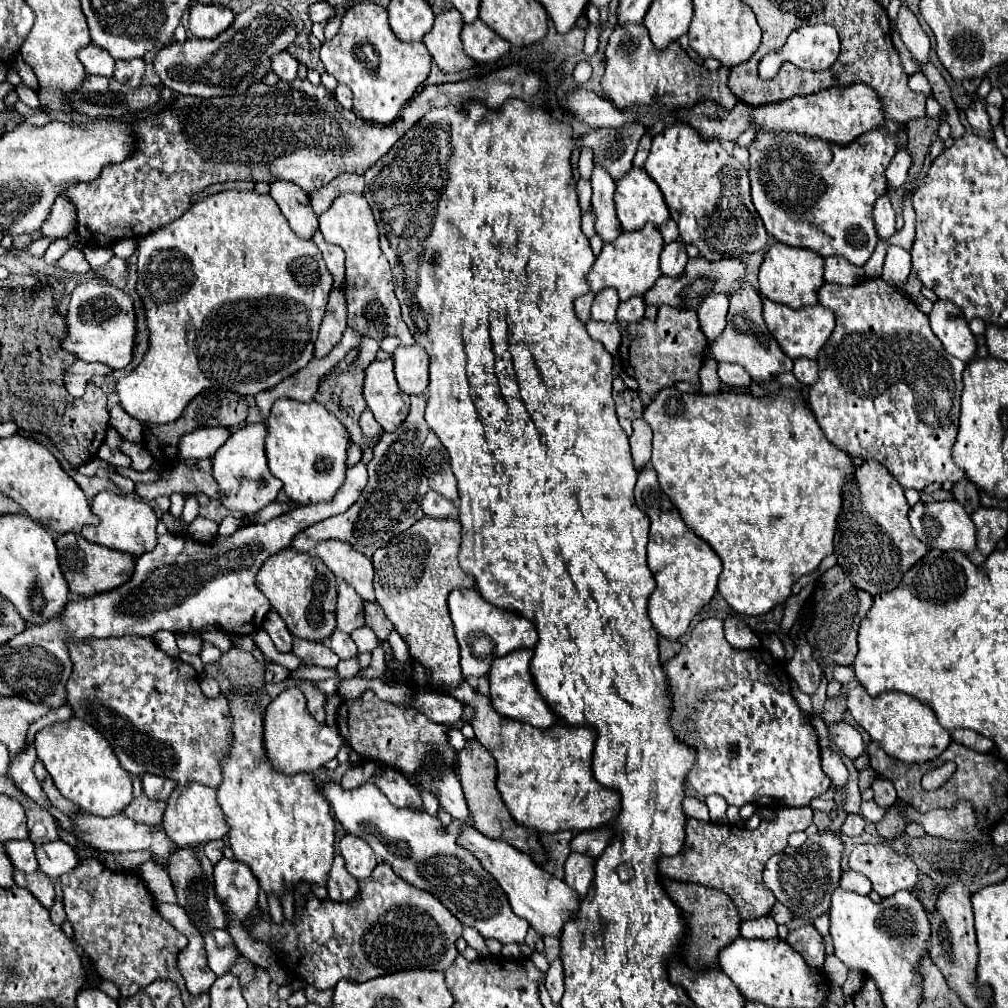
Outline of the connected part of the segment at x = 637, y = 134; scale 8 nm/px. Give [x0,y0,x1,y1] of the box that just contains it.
[575,124,645,182]

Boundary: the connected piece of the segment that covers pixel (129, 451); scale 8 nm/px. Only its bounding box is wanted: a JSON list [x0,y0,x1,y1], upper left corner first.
[121,440,153,472]

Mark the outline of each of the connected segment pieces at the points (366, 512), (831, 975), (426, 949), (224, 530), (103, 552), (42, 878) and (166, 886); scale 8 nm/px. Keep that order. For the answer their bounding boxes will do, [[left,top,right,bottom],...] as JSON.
[[291,396,427,552],[823,954,847,987],[271,864,461,990],[219,516,241,536],[57,532,133,596],[15,870,55,908],[139,860,177,902]]

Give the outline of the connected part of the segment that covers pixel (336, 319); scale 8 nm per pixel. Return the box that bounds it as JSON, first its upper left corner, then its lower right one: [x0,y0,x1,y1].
[315,288,347,358]

